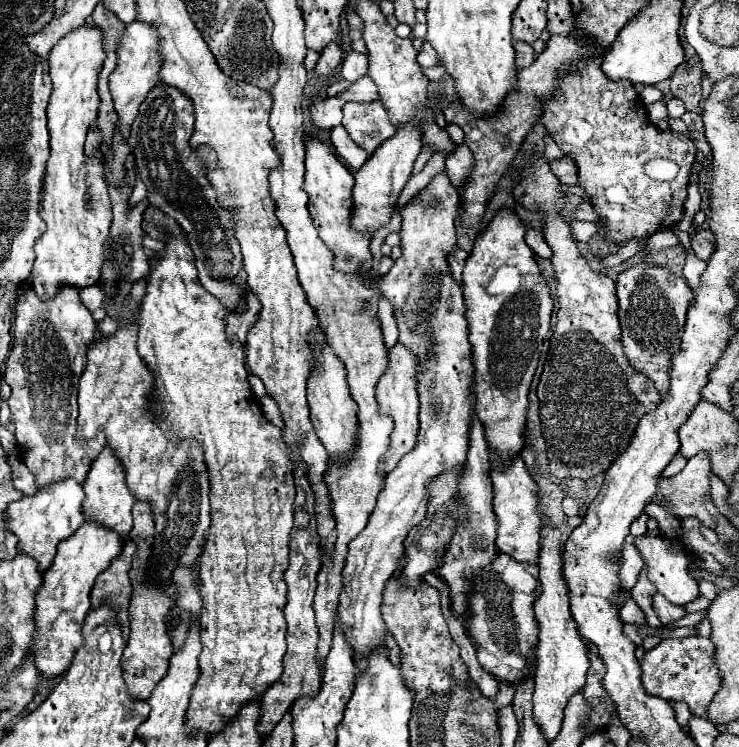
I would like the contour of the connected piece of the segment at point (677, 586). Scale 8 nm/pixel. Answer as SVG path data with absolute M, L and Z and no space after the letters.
M639 536L635 538L637 550L641 550L641 556L645 560L645 566L649 566L649 576L651 582L657 586L659 594L669 596L669 602L675 606L685 606L691 600L699 596L697 582L689 576L689 565L696 558L693 554L685 552L685 546L679 540L669 540L669 538L647 538Z

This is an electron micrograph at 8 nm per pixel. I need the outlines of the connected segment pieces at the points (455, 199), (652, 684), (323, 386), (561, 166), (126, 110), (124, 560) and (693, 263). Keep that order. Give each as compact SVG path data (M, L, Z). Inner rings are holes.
M439 172L431 178L431 182L413 198L409 204L405 204L401 210L401 250L403 254L395 260L393 268L379 280L381 284L381 296L389 298L395 304L395 316L399 324L399 340L411 350L421 356L421 372L417 374L417 392L419 392L419 434L415 448L405 454L397 468L385 476L385 486L377 498L377 506L369 516L367 526L363 532L349 544L347 552L347 564L343 568L343 590L339 594L339 608L337 616L341 618L341 624L345 628L345 634L351 640L355 662L359 662L365 654L369 654L373 648L381 646L385 640L385 622L381 618L381 602L383 602L383 588L387 580L397 570L401 558L403 558L403 540L407 532L425 520L427 512L427 492L425 482L429 478L439 476L441 472L463 464L469 448L469 388L473 378L473 362L471 362L471 344L467 340L467 320L465 320L465 300L461 294L459 284L451 278L449 266L447 266L447 254L457 248L455 244L455 218L459 212L459 194L449 182L445 172Z
M691 636L691 638L667 638L661 640L653 650L645 652L641 662L641 680L651 696L659 696L663 700L671 702L685 702L691 710L691 714L711 720L709 718L709 702L713 700L715 692L721 688L721 674L715 664L715 644L711 644L711 638Z
M321 324L309 332L309 344L313 346L313 370L307 380L307 402L311 408L311 422L315 426L319 440L327 448L329 456L341 458L355 444L353 438L357 432L357 404L349 396L349 388L345 380L345 364L341 364L335 352L327 346Z
M563 156L561 160L553 160L551 162L551 170L559 178L561 184L567 184L567 186L575 186L577 184L577 166L575 166L573 158Z
M139 20L127 24L117 54L119 54L119 60L117 60L115 72L109 76L109 90L113 96L115 110L119 114L119 128L123 132L123 136L127 138L131 122L137 116L139 104L145 100L147 92L159 82L161 52L157 52L157 28L153 28L145 22L139 22Z
M129 540L123 546L123 552L119 558L115 558L111 562L111 566L101 572L95 580L93 592L91 592L91 608L97 608L103 600L109 600L119 616L121 628L123 628L123 636L127 638L129 634L129 600L131 600L131 580L129 580L129 570L131 570L131 560L135 554L137 546Z
M691 252L691 256L687 258L687 262L685 262L685 266L683 266L683 276L687 278L687 282L689 282L691 288L697 288L699 276L703 274L705 266L707 266L707 264L705 264L703 260L699 260L699 258Z

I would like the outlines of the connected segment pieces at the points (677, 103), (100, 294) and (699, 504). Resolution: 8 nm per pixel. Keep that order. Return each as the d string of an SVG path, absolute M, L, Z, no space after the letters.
M671 98L671 100L667 102L667 110L669 110L669 116L671 116L671 118L681 118L681 116L687 112L685 104L683 104L679 98Z
M95 284L95 286L87 286L87 288L81 288L81 302L87 304L87 308L91 310L93 318L99 322L107 316L105 312L105 306L103 306L103 300L105 300L105 290Z
M699 452L687 460L687 466L671 476L659 480L657 496L651 502L671 500L677 518L695 516L707 528L717 528L717 522L705 508L705 496L711 492L711 460L707 452Z

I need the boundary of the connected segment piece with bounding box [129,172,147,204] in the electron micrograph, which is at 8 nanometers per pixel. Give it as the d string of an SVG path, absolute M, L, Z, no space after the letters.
M139 172L135 174L135 186L133 186L133 194L131 194L131 202L129 204L139 204L141 200L145 200L147 192L145 192L145 184L143 180L139 178Z

